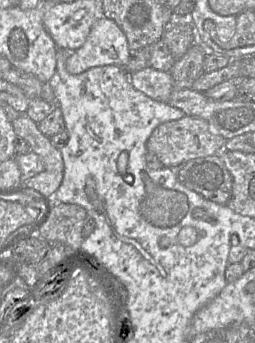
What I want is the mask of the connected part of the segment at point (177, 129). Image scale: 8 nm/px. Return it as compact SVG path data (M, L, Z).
M185 115L157 126L147 140L148 152L152 152L164 167L178 167L191 159L220 155L224 150L226 139L215 133L204 119Z

